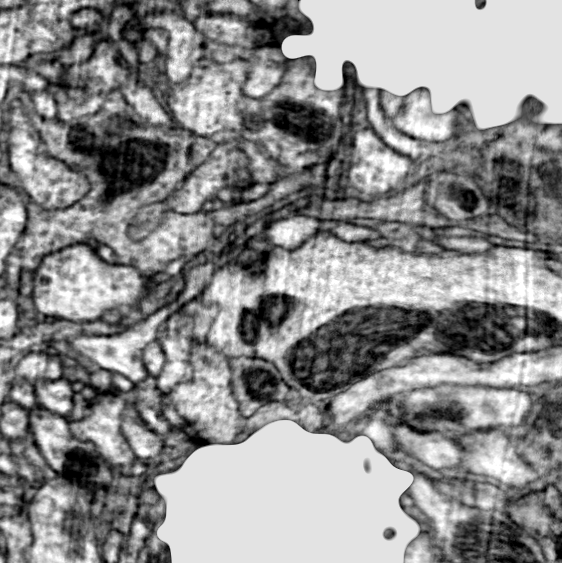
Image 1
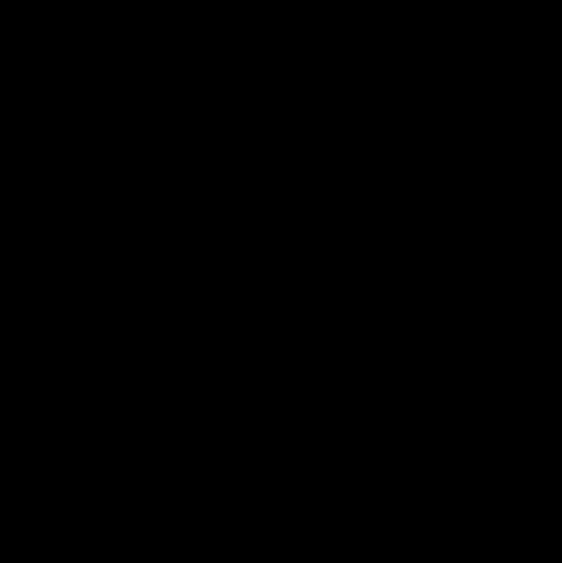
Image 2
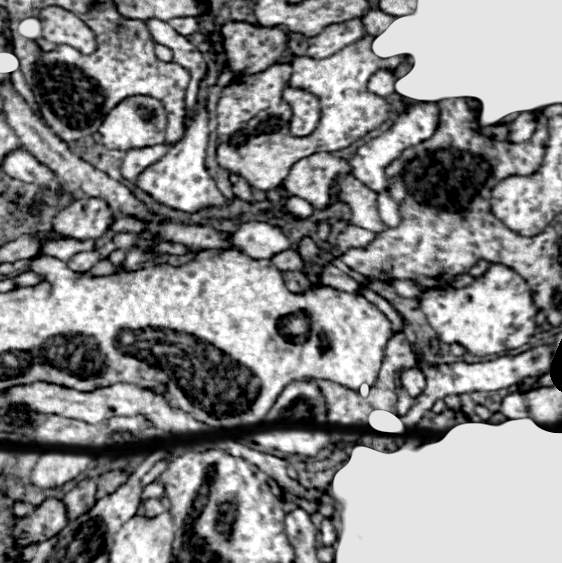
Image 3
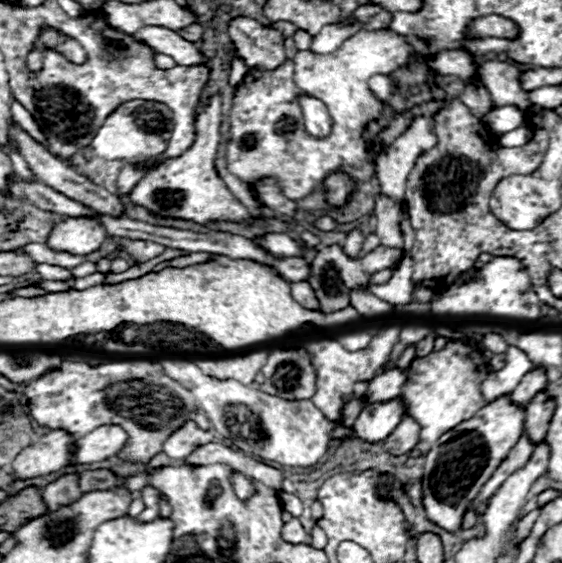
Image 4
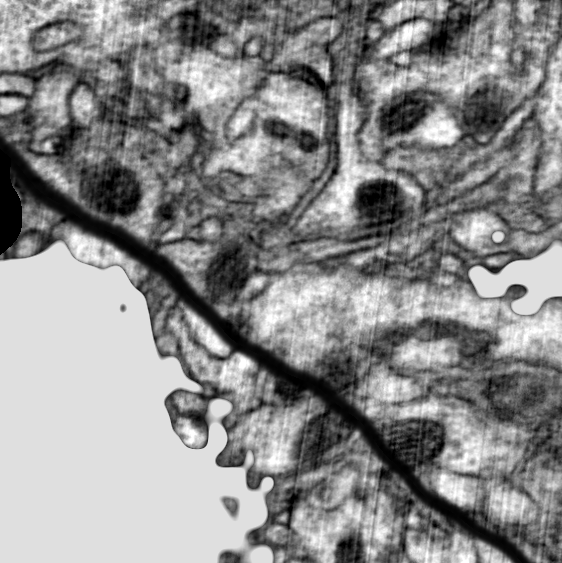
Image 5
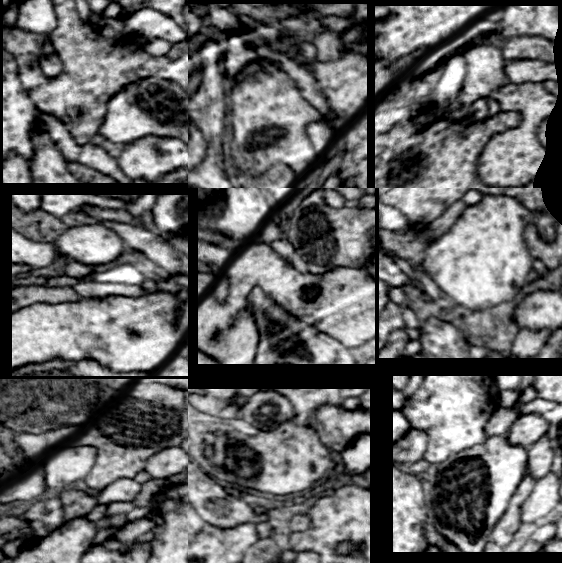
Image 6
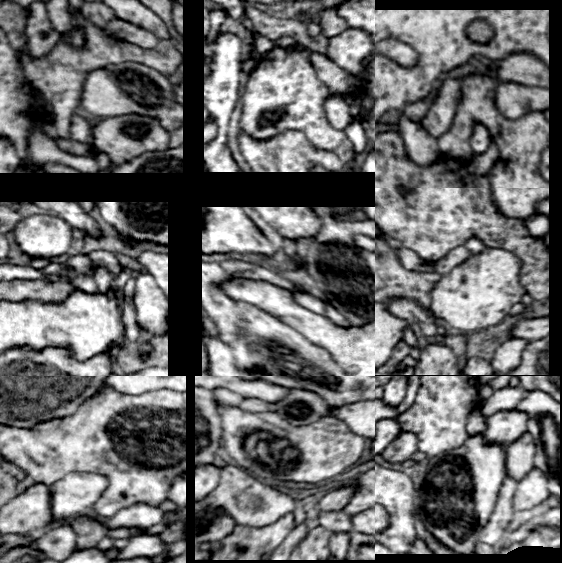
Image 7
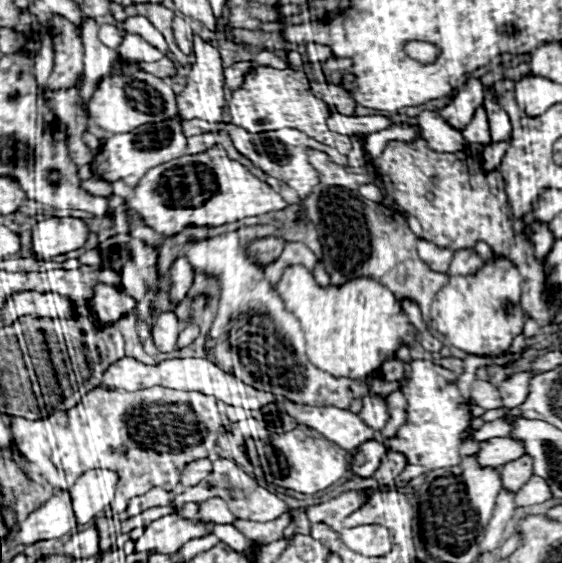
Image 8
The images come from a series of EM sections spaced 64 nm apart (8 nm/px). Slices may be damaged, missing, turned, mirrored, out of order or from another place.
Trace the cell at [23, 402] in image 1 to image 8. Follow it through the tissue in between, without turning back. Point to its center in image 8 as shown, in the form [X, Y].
[499, 451]

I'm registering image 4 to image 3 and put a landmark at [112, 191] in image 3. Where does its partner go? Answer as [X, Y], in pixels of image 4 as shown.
[112, 200]

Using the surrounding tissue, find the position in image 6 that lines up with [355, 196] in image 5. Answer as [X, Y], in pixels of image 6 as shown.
[225, 188]

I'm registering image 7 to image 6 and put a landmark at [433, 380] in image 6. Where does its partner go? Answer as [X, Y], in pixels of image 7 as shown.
[427, 383]

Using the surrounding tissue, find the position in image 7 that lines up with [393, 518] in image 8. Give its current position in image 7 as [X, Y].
[393, 499]

